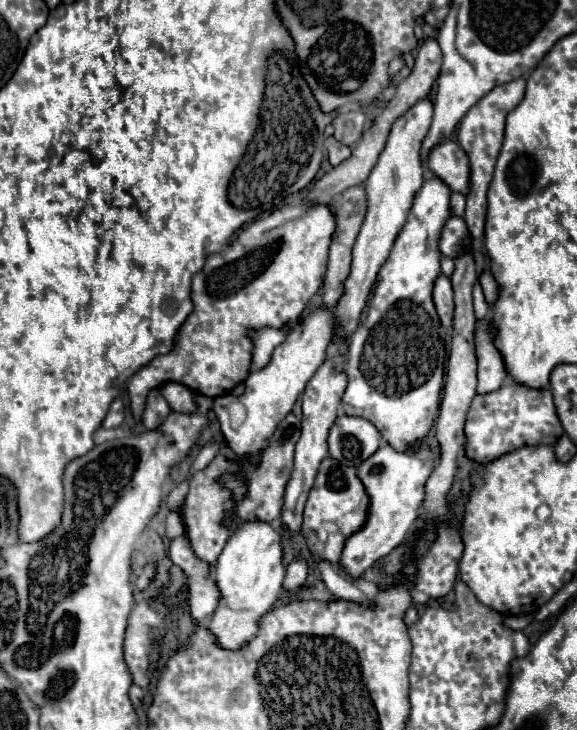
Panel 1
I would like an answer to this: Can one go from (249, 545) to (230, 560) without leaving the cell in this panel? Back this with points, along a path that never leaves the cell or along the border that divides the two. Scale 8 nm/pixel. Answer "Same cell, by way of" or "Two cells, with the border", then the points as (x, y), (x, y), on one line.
Same cell, by way of (235, 547)

